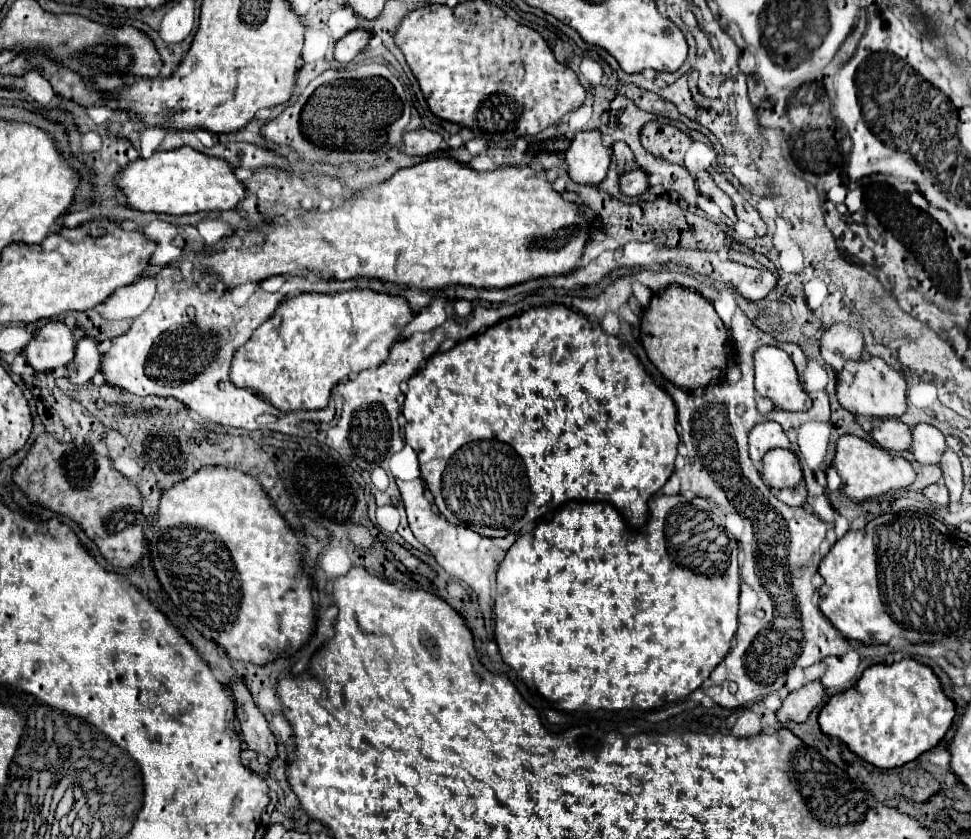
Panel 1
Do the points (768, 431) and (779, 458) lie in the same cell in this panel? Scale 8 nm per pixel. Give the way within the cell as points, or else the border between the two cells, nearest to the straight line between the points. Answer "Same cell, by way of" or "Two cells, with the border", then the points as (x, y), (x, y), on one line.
Two cells, with the border (760, 471), (762, 459), (764, 458), (764, 455), (768, 453), (769, 450), (779, 448), (790, 449)

